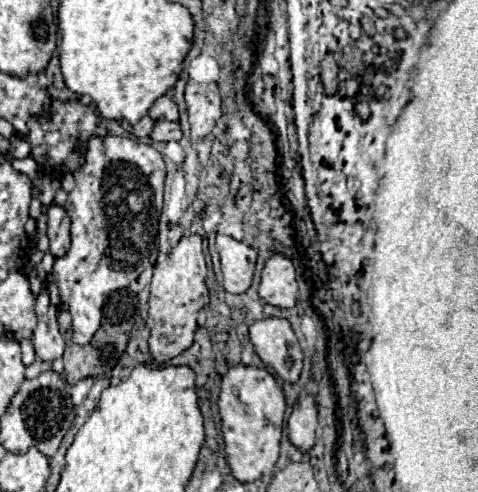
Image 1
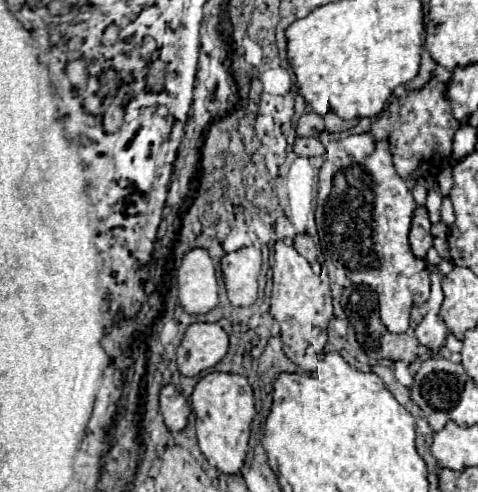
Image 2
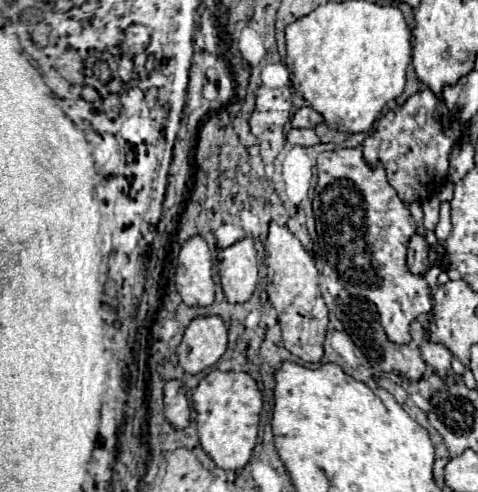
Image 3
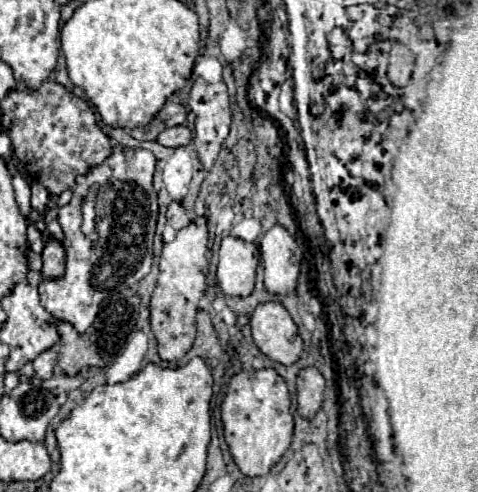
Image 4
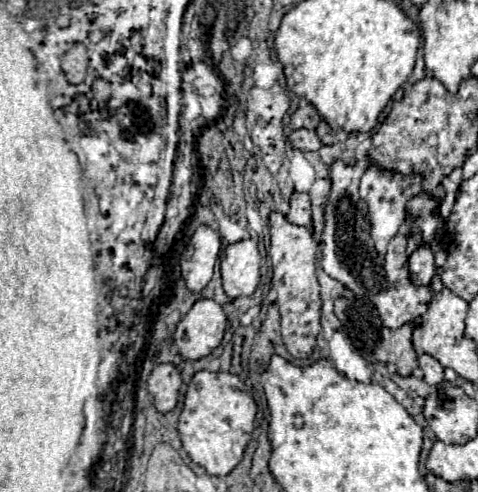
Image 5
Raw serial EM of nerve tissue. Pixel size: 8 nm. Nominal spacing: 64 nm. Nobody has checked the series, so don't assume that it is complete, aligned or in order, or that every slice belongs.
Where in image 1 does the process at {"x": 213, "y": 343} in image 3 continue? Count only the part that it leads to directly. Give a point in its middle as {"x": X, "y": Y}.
{"x": 274, "y": 342}

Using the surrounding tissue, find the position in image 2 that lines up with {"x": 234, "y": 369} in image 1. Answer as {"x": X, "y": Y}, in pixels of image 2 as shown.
{"x": 242, "y": 376}

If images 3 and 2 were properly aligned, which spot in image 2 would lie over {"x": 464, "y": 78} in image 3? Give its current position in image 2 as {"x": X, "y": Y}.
{"x": 477, "y": 62}

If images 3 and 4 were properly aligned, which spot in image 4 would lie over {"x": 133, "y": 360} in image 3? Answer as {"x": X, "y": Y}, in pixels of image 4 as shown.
{"x": 347, "y": 354}

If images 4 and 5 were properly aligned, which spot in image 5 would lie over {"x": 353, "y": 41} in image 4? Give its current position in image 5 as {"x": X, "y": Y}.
{"x": 121, "y": 39}

